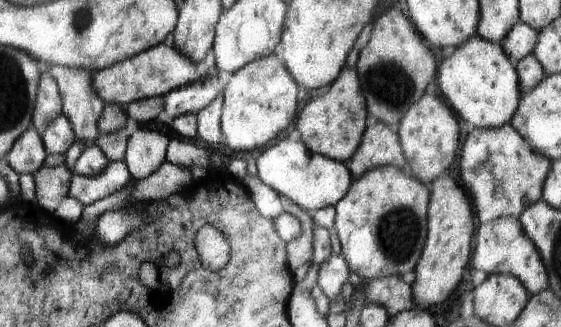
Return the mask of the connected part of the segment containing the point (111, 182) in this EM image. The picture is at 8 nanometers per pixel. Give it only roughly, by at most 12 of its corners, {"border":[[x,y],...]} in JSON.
{"border":[[108,162],[100,176],[73,174],[68,195],[82,206],[122,190],[125,163]]}

